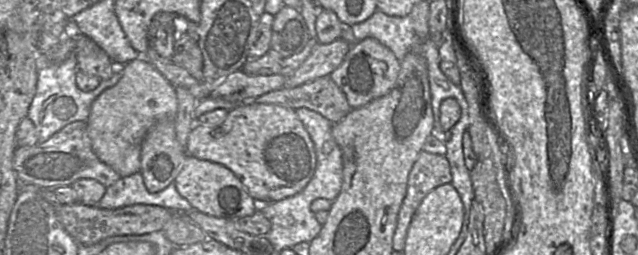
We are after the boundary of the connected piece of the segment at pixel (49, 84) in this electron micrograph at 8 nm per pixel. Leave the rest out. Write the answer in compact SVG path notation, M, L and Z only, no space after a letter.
M74 53L70 54L60 63L50 63L38 70L38 79L35 96L29 106L27 118L29 118L37 132L37 143L43 143L53 134L66 125L75 121L87 121L93 101L105 90L113 87L121 79L120 69L89 92L80 90L75 82L79 71L77 58Z

